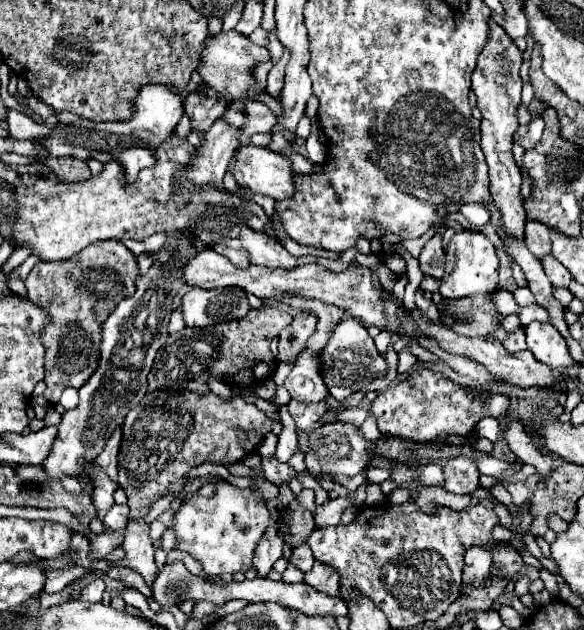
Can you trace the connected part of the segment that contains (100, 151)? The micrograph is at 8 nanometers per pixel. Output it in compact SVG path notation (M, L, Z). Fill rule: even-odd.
M152 84L140 90L136 98L136 114L132 116L130 122L88 122L84 120L80 124L70 124L64 128L56 126L50 138L46 138L40 144L54 158L62 158L62 156L76 156L82 160L96 158L102 164L108 160L116 160L120 162L120 166L124 166L128 182L132 182L136 180L136 174L142 168L156 164L156 160L152 158L154 146L160 146L160 142L164 142L172 134L182 114L184 114L182 94L172 94L172 90L168 90L166 86Z

